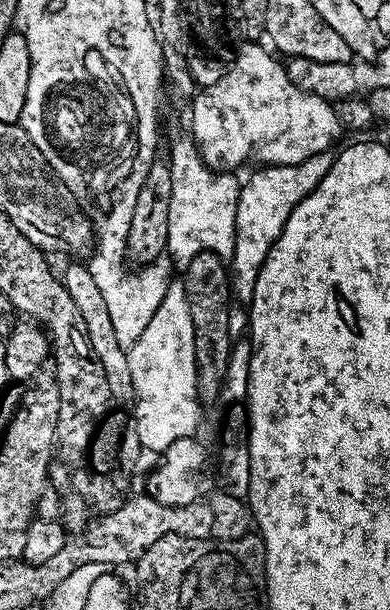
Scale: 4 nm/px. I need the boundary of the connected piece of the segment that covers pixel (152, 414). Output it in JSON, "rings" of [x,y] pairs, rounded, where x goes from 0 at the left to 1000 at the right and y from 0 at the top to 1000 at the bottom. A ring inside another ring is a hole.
{"rings":[[[446,462],[433,467],[428,482],[418,482],[418,495],[408,495],[408,508],[397,508],[387,528],[377,528],[377,541],[356,548],[356,554],[326,574],[336,600],[338,648],[351,648],[351,664],[341,669],[351,716],[374,743],[421,744],[438,730],[462,721],[503,716],[505,700],[515,695],[515,667],[521,657],[505,646],[505,595],[500,593],[500,548],[490,528],[490,508],[479,502],[474,467]]]}

